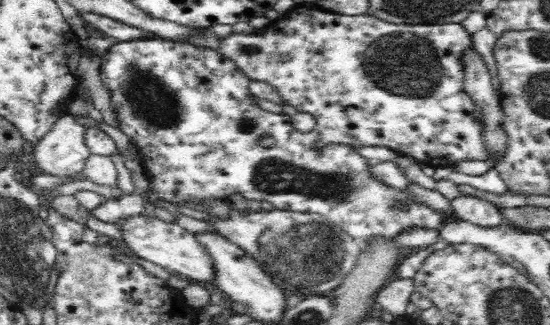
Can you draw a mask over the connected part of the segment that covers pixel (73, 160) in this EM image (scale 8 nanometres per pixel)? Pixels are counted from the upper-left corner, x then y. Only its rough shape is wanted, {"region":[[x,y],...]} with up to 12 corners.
{"region":[[73,115],[33,147],[35,175],[74,178],[91,156]]}

